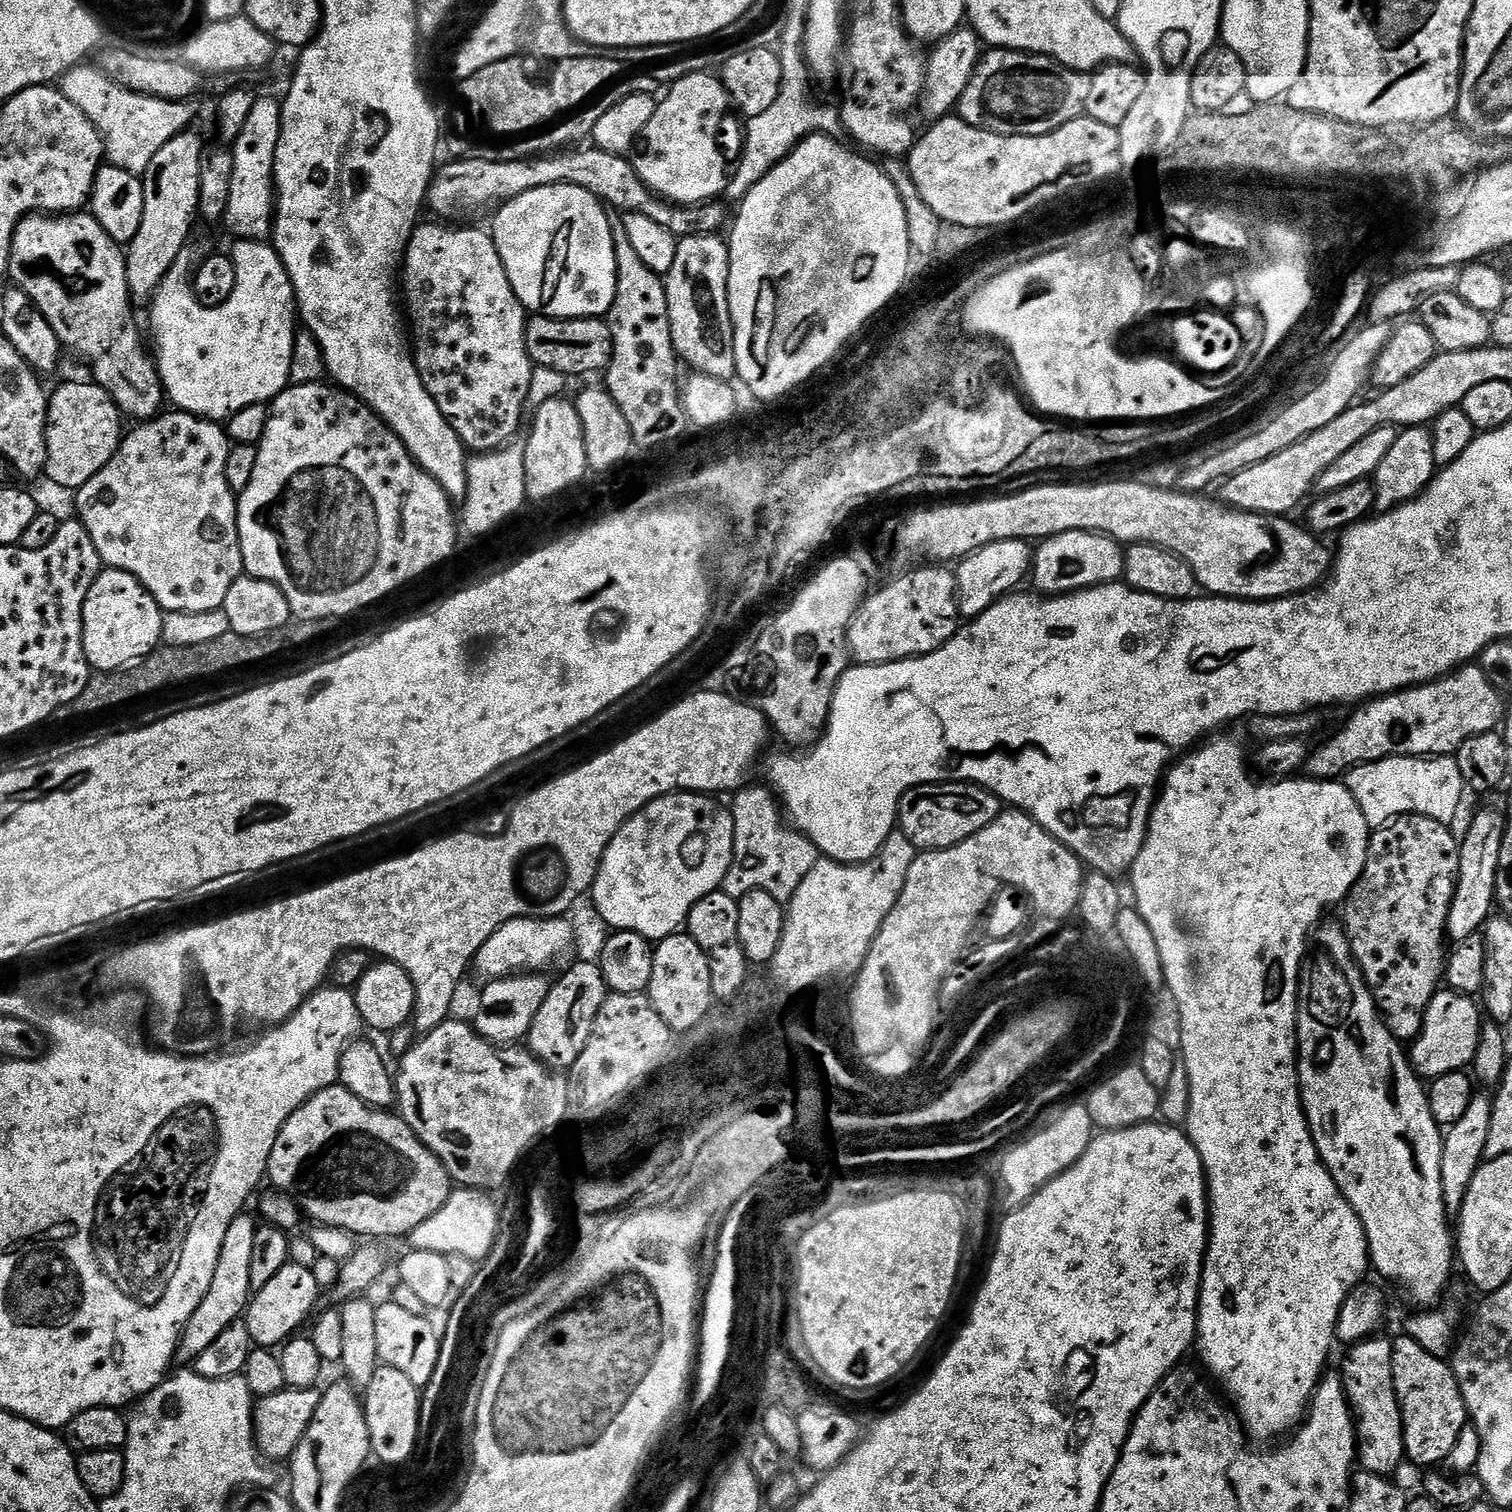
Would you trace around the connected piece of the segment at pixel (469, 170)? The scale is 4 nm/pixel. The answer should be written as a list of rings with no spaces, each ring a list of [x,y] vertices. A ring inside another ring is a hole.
[[[580,146],[575,150],[564,150],[559,154],[545,154],[527,160],[502,161],[495,158],[486,161],[465,158],[453,159],[449,163],[433,175],[426,201],[427,207],[432,207],[441,216],[437,217],[444,222],[472,222],[475,221],[472,220],[475,216],[482,215],[497,202],[512,200],[515,196],[538,190],[542,186],[573,184],[595,196],[609,209],[617,208],[617,213],[620,214],[642,214],[645,218],[658,222],[658,226],[669,228],[677,238],[716,234],[724,224],[724,208],[720,202],[687,206],[669,204],[654,195],[642,182],[642,178],[638,178],[627,155],[610,154],[595,146]]]

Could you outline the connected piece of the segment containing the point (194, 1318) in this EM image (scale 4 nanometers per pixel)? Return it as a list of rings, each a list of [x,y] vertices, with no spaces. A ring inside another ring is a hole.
[[[241,1214],[230,1222],[230,1230],[226,1230],[226,1238],[222,1242],[222,1254],[218,1254],[218,1266],[214,1269],[214,1278],[210,1281],[210,1290],[206,1290],[206,1298],[198,1305],[198,1310],[190,1314],[190,1322],[180,1335],[180,1345],[176,1348],[175,1363],[180,1366],[191,1365],[192,1361],[211,1346],[214,1338],[230,1326],[230,1322],[241,1319],[247,1313],[249,1303],[254,1295],[250,1286],[250,1258],[254,1250],[254,1234],[258,1227],[248,1214]]]

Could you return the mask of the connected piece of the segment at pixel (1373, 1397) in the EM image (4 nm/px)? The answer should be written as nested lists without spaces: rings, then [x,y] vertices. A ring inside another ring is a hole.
[[[1384,1334],[1369,1336],[1367,1340],[1360,1340],[1356,1344],[1351,1345],[1347,1349],[1348,1352],[1344,1356],[1344,1372],[1342,1371],[1342,1379],[1344,1382],[1344,1393],[1348,1396],[1348,1402],[1352,1405],[1352,1414],[1356,1419],[1356,1446],[1358,1449],[1358,1464],[1363,1471],[1373,1472],[1379,1476],[1391,1477],[1392,1471],[1399,1466],[1400,1463],[1405,1463],[1404,1455],[1404,1423],[1402,1422],[1402,1414],[1400,1413],[1400,1403],[1396,1397],[1394,1390],[1394,1370],[1392,1369],[1392,1340],[1389,1337],[1384,1337]]]

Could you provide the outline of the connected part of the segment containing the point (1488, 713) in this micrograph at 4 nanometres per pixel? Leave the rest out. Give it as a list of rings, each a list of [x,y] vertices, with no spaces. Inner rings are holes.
[[[1478,666],[1458,668],[1428,684],[1418,684],[1415,688],[1403,688],[1389,696],[1373,698],[1357,707],[1357,712],[1326,744],[1309,751],[1307,775],[1313,780],[1340,780],[1348,769],[1378,762],[1384,756],[1451,756],[1459,750],[1462,742],[1501,727],[1506,707],[1504,700],[1502,693],[1488,681]]]

